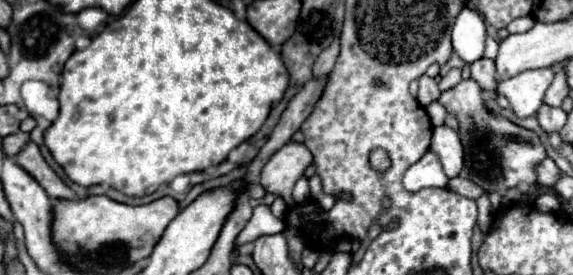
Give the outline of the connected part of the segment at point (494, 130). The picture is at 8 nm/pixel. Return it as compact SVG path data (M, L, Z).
M466 78L452 90L442 92L440 102L460 124L458 134L464 146L464 176L468 180L476 182L484 192L498 192L500 196L504 196L510 188L532 186L538 182L536 168L548 158L538 134L488 110L482 100L482 90L474 78Z

